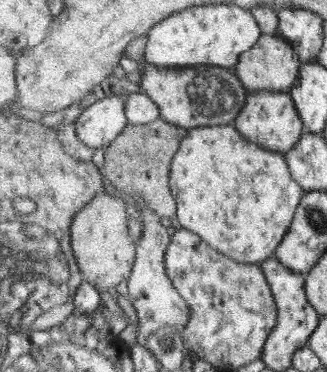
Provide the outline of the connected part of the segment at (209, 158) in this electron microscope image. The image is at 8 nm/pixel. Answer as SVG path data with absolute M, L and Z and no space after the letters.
M235 125L191 128L183 138L179 153L175 154L171 167L171 191L178 205L177 226L199 233L203 241L220 253L239 263L261 265L276 254L283 238L289 232L291 221L306 196L293 178L290 165L283 153L261 149L258 143L245 138Z

